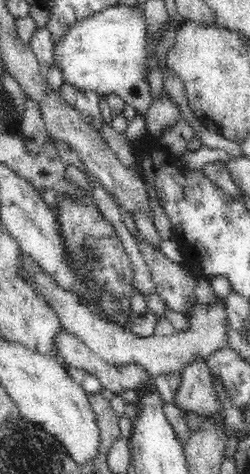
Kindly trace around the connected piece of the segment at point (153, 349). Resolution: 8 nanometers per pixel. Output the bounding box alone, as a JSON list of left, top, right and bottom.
[25,254,229,378]

